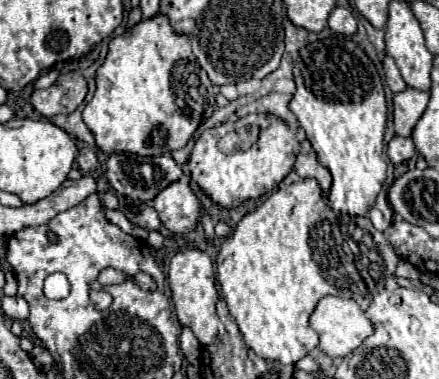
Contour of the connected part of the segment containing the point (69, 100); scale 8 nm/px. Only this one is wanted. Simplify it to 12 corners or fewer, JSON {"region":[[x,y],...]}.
{"region":[[78,72],[34,90],[32,106],[46,118],[74,112],[86,96]]}

